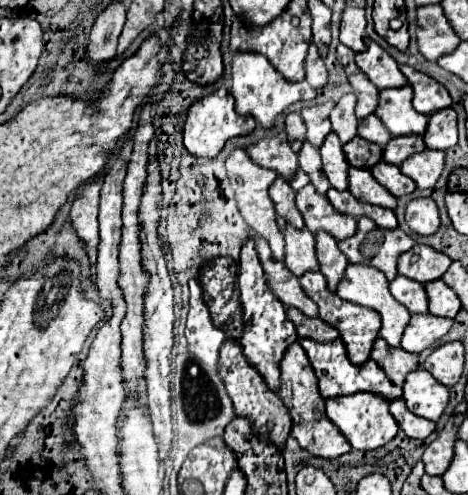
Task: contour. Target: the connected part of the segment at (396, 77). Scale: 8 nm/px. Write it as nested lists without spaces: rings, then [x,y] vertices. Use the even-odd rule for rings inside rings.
[[[374,41],[366,45],[366,51],[356,53],[356,65],[378,89],[404,87],[408,83],[396,61]]]

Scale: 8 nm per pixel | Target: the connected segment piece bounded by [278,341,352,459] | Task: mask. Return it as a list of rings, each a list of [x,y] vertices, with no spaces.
[[[296,341],[292,343],[282,361],[280,361],[280,389],[278,389],[280,399],[284,401],[284,405],[288,407],[290,415],[292,415],[292,437],[300,443],[302,449],[310,451],[316,457],[324,457],[324,459],[334,459],[340,457],[344,453],[348,453],[352,447],[346,441],[346,437],[342,437],[340,429],[326,417],[326,409],[324,409],[324,399],[318,391],[318,381],[316,375],[312,371],[312,365],[306,357],[306,351],[302,349],[302,345]]]

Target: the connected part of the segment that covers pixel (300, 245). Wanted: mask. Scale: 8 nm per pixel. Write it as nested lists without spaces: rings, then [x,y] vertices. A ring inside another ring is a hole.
[[[276,217],[276,223],[284,235],[284,263],[296,275],[302,277],[308,271],[318,271],[316,261],[316,239],[308,229],[296,229],[286,223],[286,219]]]

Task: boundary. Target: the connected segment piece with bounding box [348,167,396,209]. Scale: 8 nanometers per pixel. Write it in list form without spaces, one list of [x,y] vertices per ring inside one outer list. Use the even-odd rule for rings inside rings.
[[[358,167],[348,169],[348,191],[364,203],[380,205],[386,209],[396,207],[396,197],[390,195],[382,185],[378,185],[378,181],[372,177],[368,169],[358,169]]]

